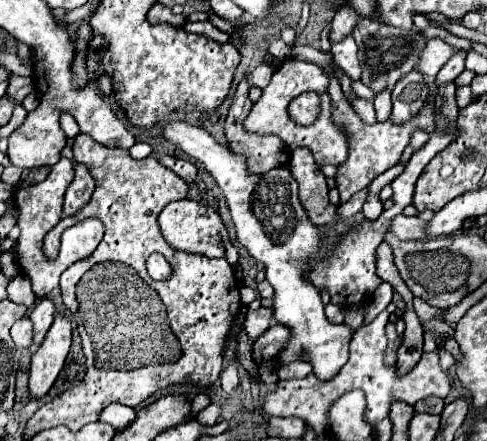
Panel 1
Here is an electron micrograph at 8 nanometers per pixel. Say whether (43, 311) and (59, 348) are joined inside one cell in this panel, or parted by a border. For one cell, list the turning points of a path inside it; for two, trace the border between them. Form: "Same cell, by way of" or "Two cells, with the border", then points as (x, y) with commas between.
Two cells, with the border (32, 353), (39, 349), (49, 328), (51, 328), (55, 318), (59, 315)

